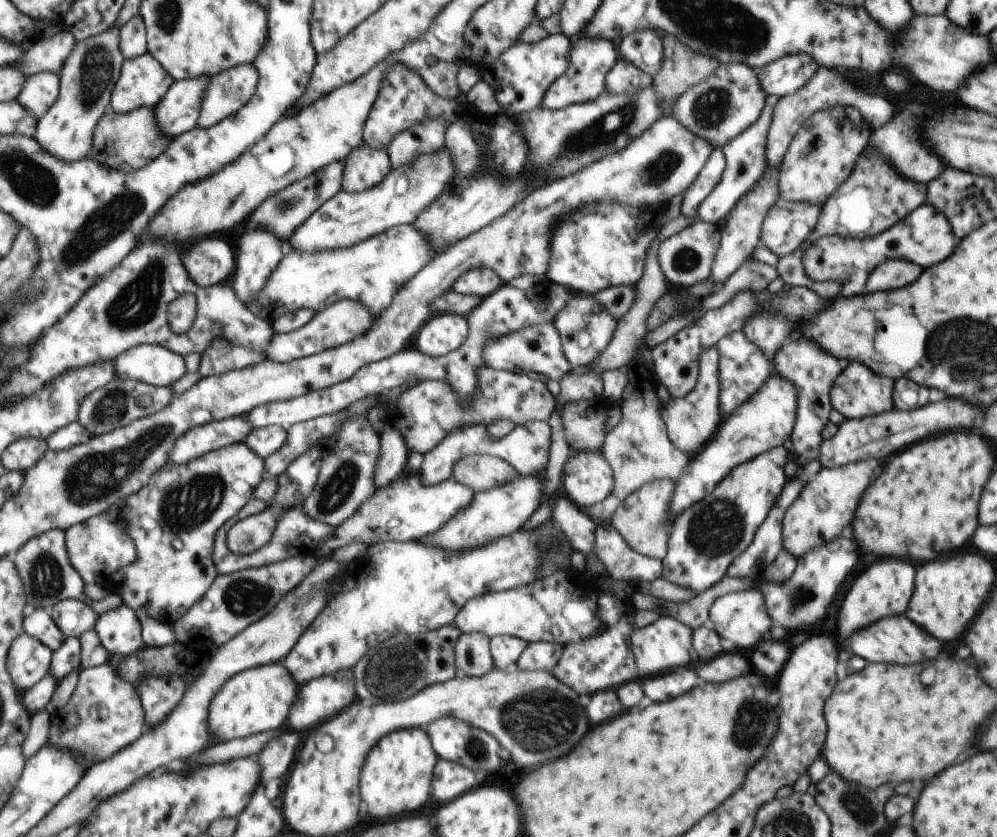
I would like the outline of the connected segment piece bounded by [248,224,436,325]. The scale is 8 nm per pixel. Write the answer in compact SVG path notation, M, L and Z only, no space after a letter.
M413 224L395 226L352 248L320 250L316 254L306 254L300 250L292 250L290 242L285 240L282 251L284 258L270 274L264 288L258 292L258 298L248 304L256 315L271 325L283 314L302 309L317 313L344 298L356 300L366 306L372 314L372 322L378 322L392 304L394 294L398 292L394 288L404 286L436 256L436 250L430 246L426 236L420 234L420 230Z

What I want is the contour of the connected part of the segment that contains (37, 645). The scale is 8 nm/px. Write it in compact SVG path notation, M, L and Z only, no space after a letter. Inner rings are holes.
M20 634L12 645L11 678L23 692L39 684L51 670L54 653L28 634Z

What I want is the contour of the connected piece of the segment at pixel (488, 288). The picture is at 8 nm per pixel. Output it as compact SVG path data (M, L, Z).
M480 266L480 268L472 268L472 270L468 270L466 274L462 274L462 276L454 282L452 290L464 296L485 299L487 296L495 293L503 283L494 270Z

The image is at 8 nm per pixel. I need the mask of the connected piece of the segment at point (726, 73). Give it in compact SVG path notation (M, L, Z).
M740 63L719 64L710 78L692 86L676 100L672 113L686 130L704 138L712 148L723 148L760 118L766 97L757 70Z

